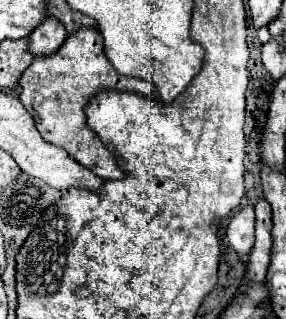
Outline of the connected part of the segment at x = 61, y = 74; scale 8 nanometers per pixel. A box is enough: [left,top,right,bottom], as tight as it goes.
[18,27,154,179]

